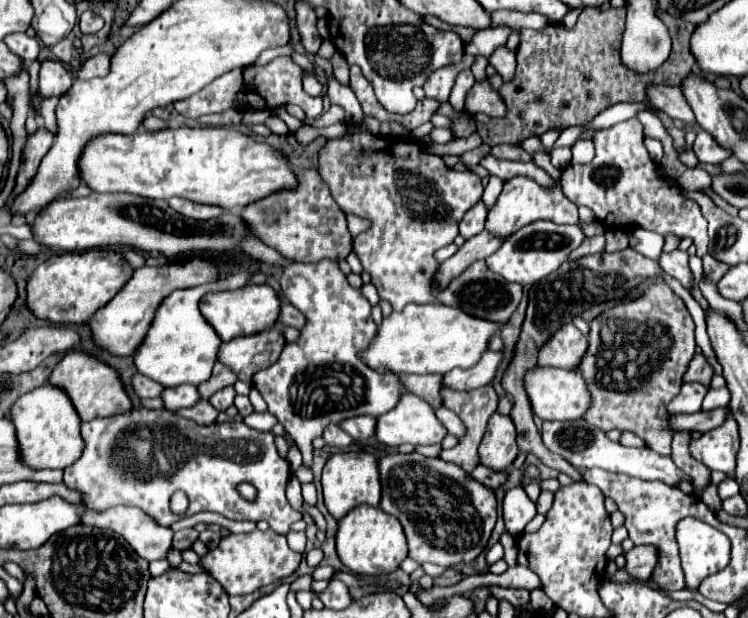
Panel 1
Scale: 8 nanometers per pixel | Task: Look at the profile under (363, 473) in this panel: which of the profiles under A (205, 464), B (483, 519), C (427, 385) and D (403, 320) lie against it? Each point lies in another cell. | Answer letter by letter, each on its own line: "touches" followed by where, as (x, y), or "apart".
A: apart
B: touches (379, 481)
C: apart
D: apart

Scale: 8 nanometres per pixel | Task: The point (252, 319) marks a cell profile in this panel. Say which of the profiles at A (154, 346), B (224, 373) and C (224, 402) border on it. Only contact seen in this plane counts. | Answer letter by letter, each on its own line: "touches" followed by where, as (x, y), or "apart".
A: touches (203, 315)
B: apart
C: apart

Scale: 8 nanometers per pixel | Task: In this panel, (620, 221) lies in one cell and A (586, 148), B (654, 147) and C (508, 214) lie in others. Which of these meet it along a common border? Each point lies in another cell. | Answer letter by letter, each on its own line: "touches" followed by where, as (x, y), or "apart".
A: touches (591, 160)
B: touches (648, 152)
C: touches (565, 195)

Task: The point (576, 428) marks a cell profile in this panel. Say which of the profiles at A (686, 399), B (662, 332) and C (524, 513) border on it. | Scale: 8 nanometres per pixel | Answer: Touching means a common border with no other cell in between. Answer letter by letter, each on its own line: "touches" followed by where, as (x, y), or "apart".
A: apart
B: touches (593, 425)
C: apart

